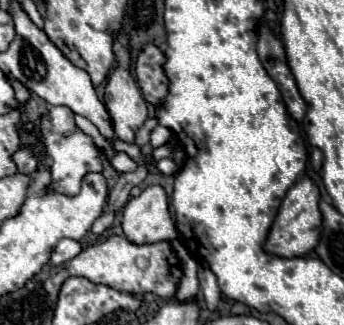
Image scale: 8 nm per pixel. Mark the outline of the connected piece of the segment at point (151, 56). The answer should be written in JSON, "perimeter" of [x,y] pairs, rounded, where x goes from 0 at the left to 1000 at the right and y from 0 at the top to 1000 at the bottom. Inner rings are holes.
{"perimeter":[[[424,138],[395,182],[395,231],[419,305],[471,305],[488,280],[488,243],[471,218],[477,169],[459,145]]]}

